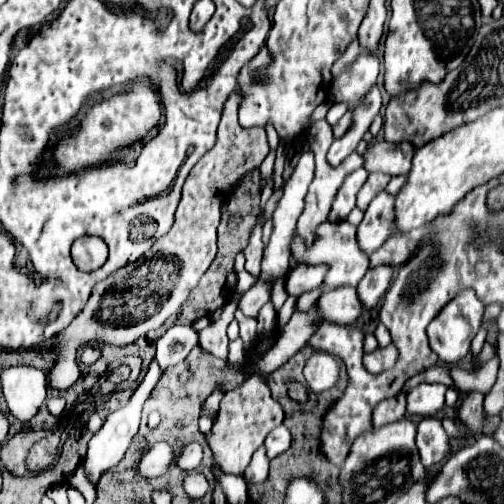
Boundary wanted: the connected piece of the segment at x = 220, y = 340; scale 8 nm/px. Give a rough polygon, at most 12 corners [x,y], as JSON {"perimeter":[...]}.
{"perimeter":[[237,300],[225,305],[221,317],[199,333],[199,343],[215,357],[227,357],[227,325]]}

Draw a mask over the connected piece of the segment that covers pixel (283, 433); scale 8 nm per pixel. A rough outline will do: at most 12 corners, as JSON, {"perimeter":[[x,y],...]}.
{"perimeter":[[285,425],[275,427],[265,439],[267,457],[275,459],[291,445]]}

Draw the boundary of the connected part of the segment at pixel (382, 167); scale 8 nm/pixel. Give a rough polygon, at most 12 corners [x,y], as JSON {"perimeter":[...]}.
{"perimeter":[[377,141],[365,151],[365,169],[407,175],[415,147]]}

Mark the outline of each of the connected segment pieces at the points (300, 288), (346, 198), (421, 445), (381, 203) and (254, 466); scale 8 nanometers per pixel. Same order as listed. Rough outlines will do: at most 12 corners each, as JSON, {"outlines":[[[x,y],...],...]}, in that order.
{"outlines":[[[301,263],[287,277],[287,293],[299,297],[321,287],[327,267]],[[369,173],[347,175],[333,201],[331,223],[341,223],[355,207],[355,197]],[[439,419],[417,425],[417,449],[425,469],[451,453]],[[381,191],[357,227],[371,255],[395,231],[395,197]],[[257,451],[243,473],[247,485],[267,479],[269,459]]]}

